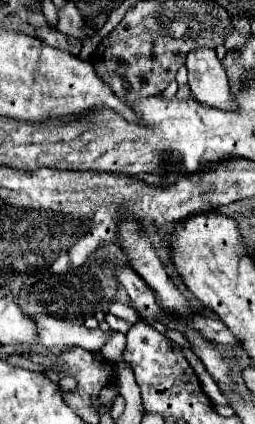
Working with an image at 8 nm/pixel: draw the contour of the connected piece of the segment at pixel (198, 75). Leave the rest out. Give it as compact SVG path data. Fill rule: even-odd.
M195 48L187 54L187 72L191 94L207 106L231 110L231 92L227 74L211 48Z

